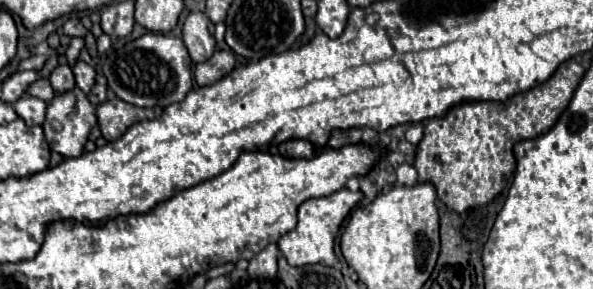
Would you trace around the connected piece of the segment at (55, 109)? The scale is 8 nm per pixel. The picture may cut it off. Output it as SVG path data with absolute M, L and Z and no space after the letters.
M73 88L71 92L57 94L49 102L47 118L43 122L43 132L45 132L45 140L49 142L53 152L59 152L63 158L75 158L75 156L83 154L83 146L95 124L97 124L95 106L87 100L87 96L79 88Z

